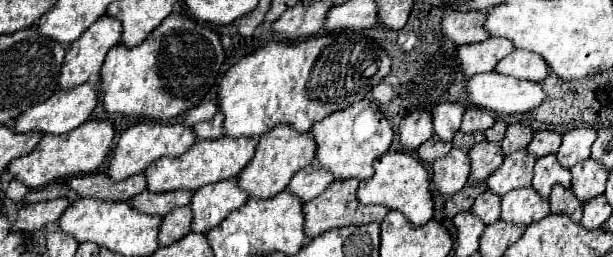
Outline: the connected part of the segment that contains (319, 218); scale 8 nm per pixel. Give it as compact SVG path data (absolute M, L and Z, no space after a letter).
M349 178L349 180L335 180L333 184L327 186L323 194L317 198L305 202L305 226L307 226L307 236L319 236L329 228L341 228L349 224L369 224L369 222L383 222L383 218L389 214L389 208L385 206L363 206L357 200L357 186L361 180Z

